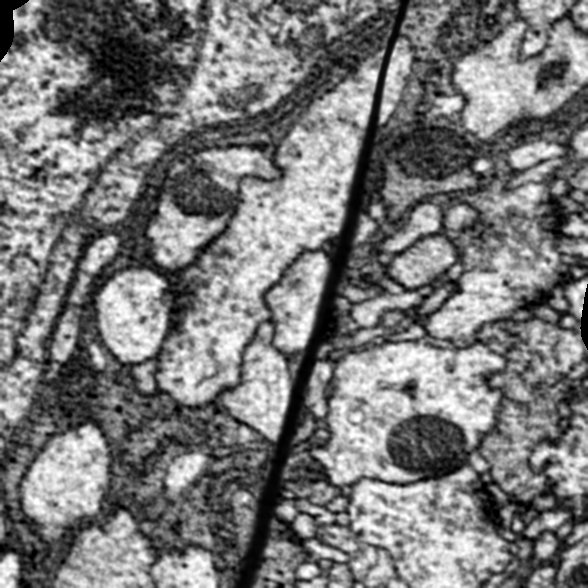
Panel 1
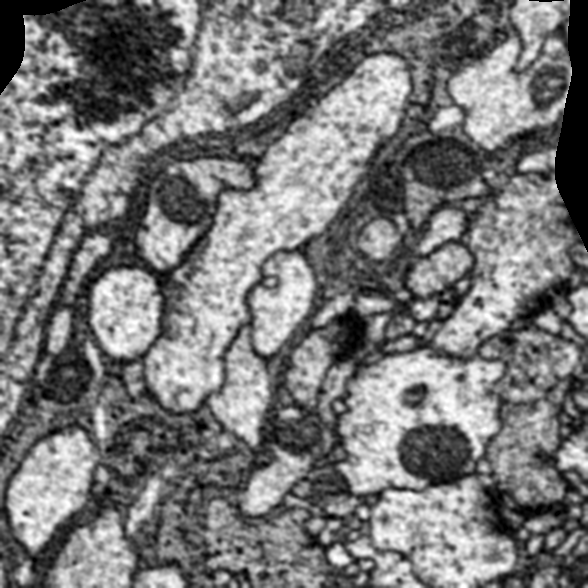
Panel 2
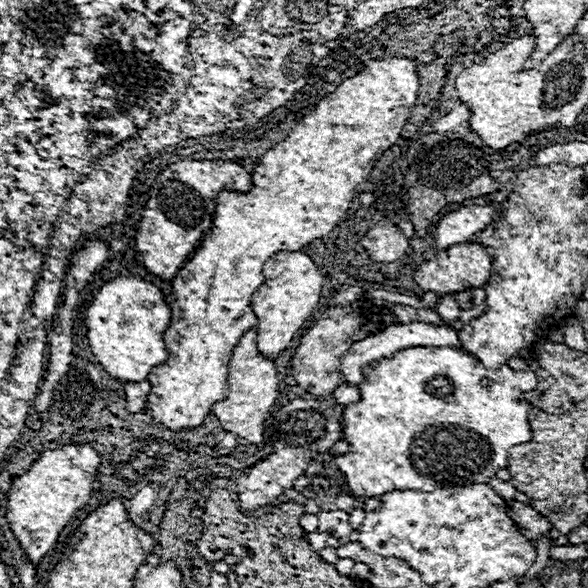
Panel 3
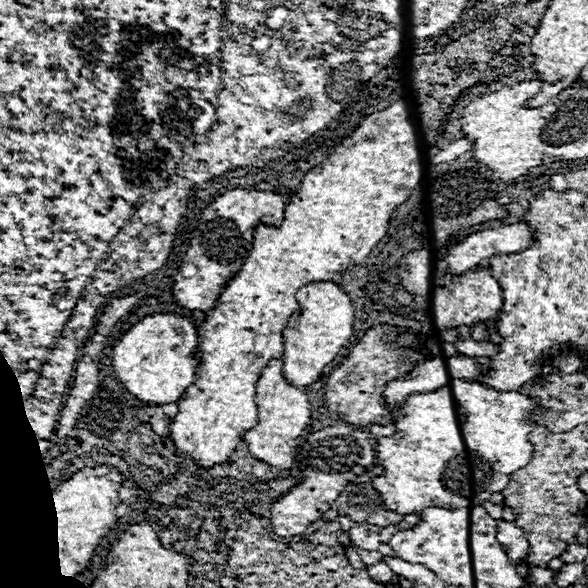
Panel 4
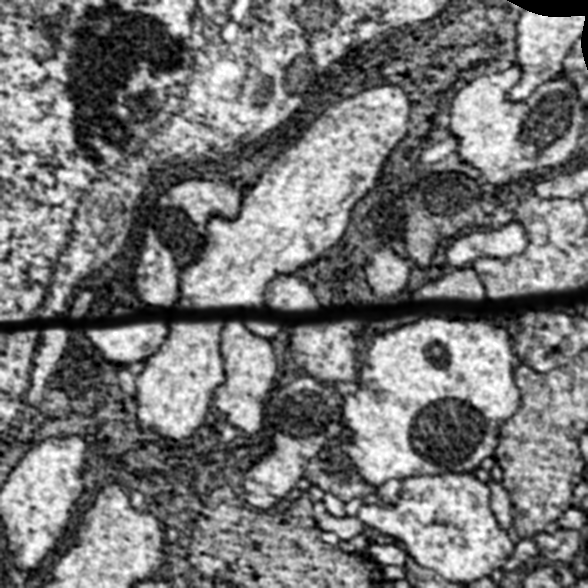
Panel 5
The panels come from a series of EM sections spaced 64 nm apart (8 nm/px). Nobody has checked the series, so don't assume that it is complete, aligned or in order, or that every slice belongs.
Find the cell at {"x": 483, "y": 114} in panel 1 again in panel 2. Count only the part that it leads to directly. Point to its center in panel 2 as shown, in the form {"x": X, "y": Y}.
{"x": 498, "y": 105}

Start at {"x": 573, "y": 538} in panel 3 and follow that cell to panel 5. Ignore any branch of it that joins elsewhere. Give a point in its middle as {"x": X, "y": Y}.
{"x": 573, "y": 519}

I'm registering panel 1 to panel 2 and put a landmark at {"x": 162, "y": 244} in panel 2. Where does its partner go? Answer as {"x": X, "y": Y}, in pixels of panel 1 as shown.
{"x": 174, "y": 246}

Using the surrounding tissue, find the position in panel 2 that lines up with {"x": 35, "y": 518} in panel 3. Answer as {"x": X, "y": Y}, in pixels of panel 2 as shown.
{"x": 31, "y": 520}

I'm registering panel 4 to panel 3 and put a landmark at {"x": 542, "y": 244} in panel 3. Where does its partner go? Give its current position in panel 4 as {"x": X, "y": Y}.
{"x": 554, "y": 266}

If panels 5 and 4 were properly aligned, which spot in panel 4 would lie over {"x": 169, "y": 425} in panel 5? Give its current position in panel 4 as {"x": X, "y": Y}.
{"x": 200, "y": 467}

